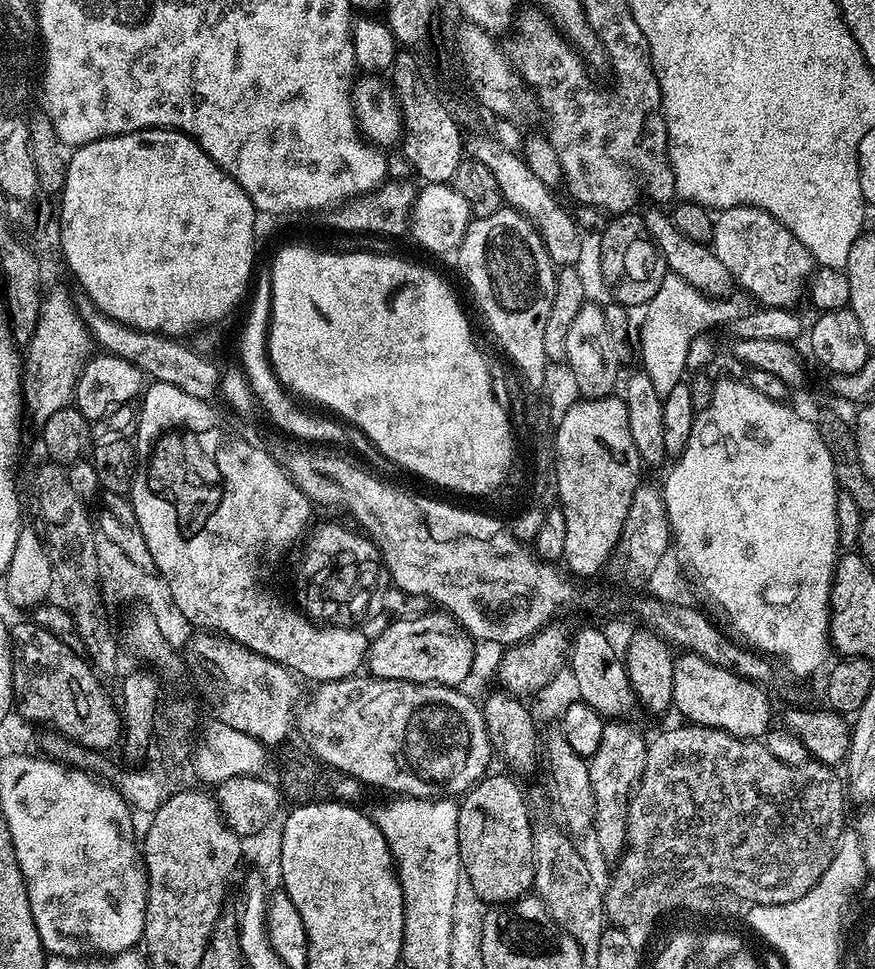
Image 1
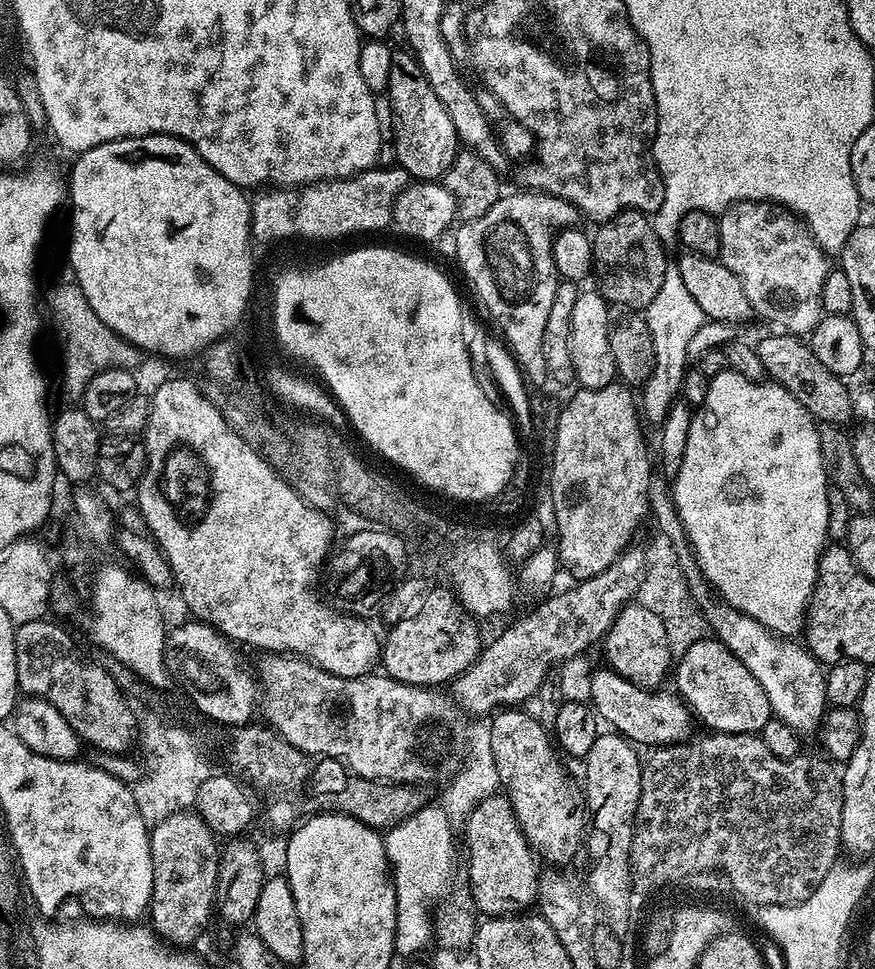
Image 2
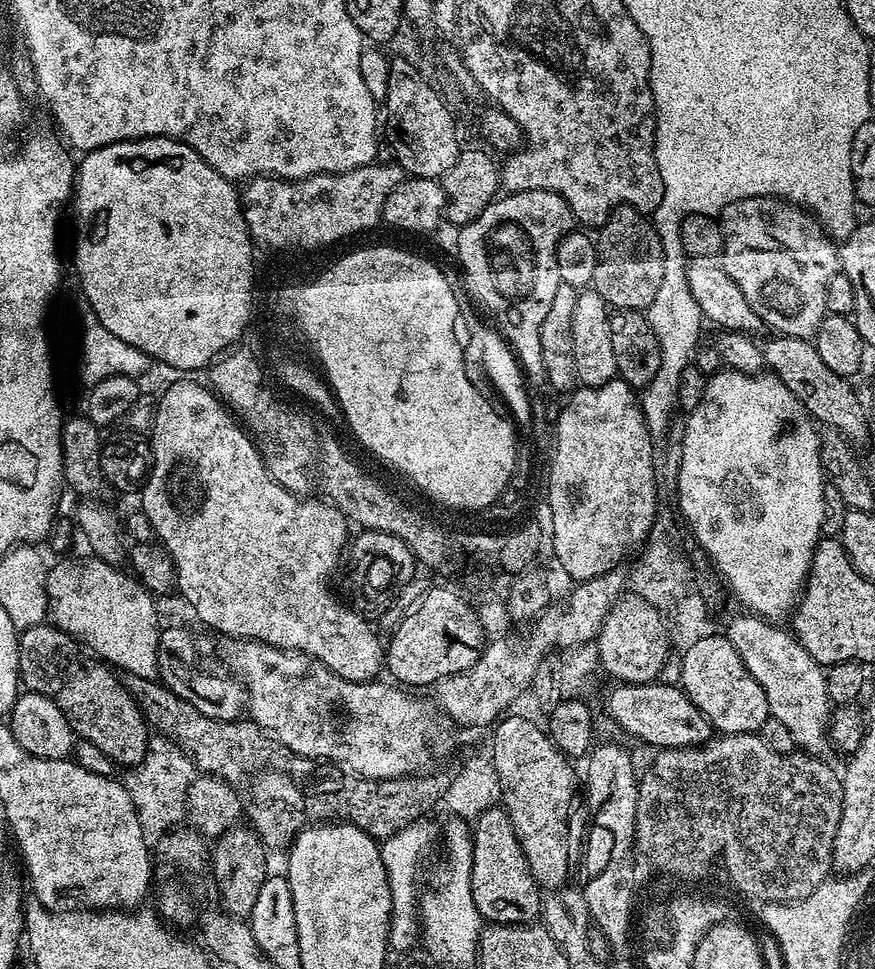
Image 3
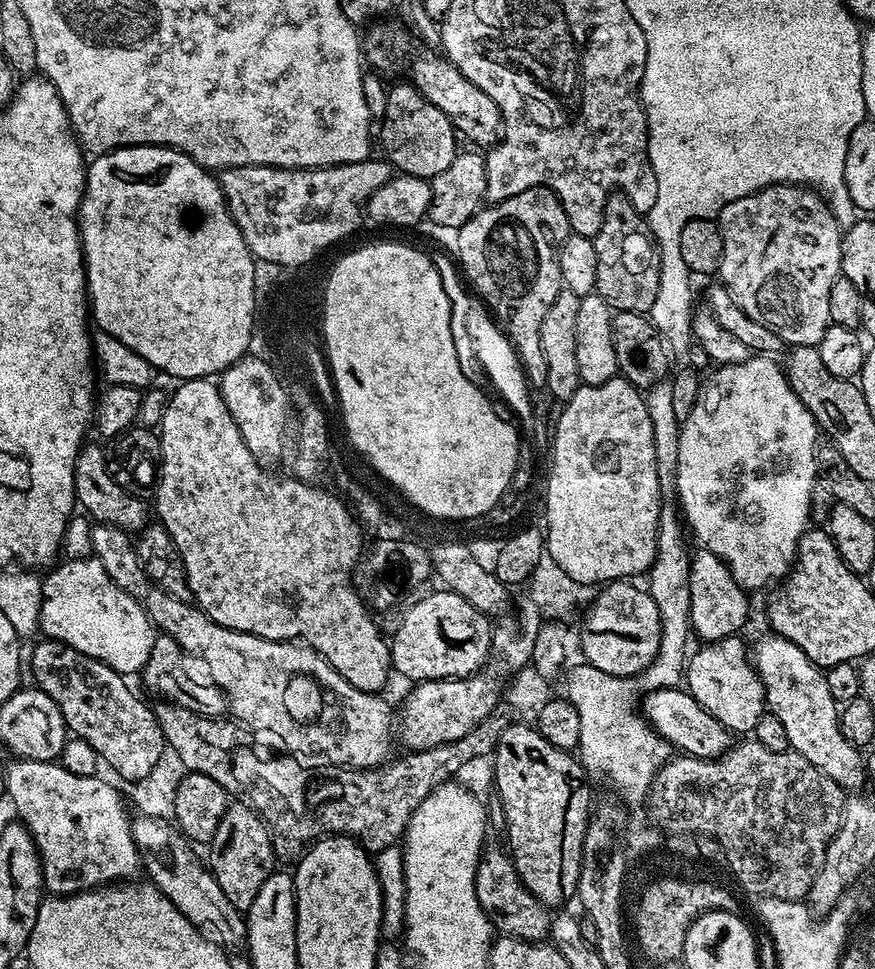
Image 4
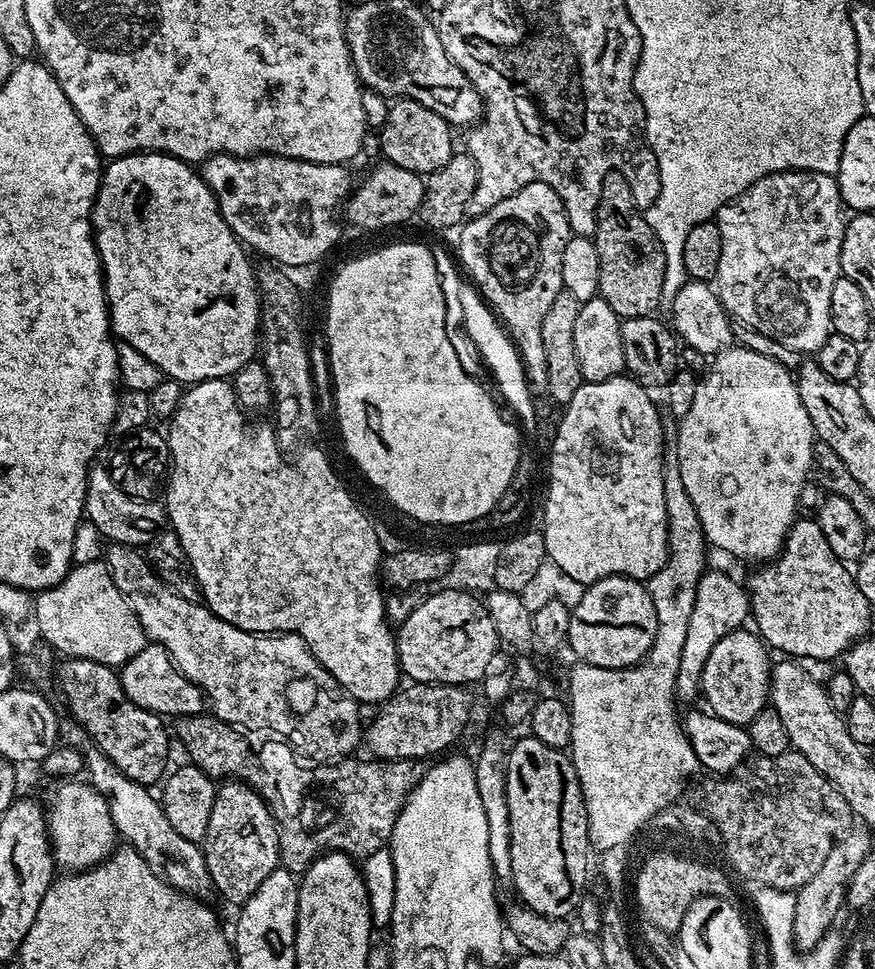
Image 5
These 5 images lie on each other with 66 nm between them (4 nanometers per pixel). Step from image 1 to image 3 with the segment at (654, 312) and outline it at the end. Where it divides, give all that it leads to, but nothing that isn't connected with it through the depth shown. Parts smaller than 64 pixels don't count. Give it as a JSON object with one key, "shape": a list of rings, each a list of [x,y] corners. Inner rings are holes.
{"shape":[[[665,263],[662,286],[658,286],[658,294],[654,294],[654,302],[646,309],[646,317],[661,348],[661,368],[655,374],[653,381],[639,393],[638,399],[652,443],[660,446],[667,441],[668,431],[674,423],[672,407],[675,409],[678,404],[676,395],[682,370],[693,359],[701,343],[702,317],[698,310],[698,302],[694,302],[694,294],[690,294],[688,273],[683,263],[681,265]]]}

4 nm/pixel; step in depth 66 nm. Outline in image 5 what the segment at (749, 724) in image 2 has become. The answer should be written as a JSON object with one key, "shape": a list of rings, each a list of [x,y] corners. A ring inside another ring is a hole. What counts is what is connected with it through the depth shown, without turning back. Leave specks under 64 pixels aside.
{"shape":[[[747,627],[738,628],[726,634],[714,650],[710,650],[710,658],[706,658],[706,666],[700,675],[699,691],[702,693],[712,715],[722,718],[731,724],[747,726],[769,703],[770,700],[770,655],[769,649],[755,631]]]}

